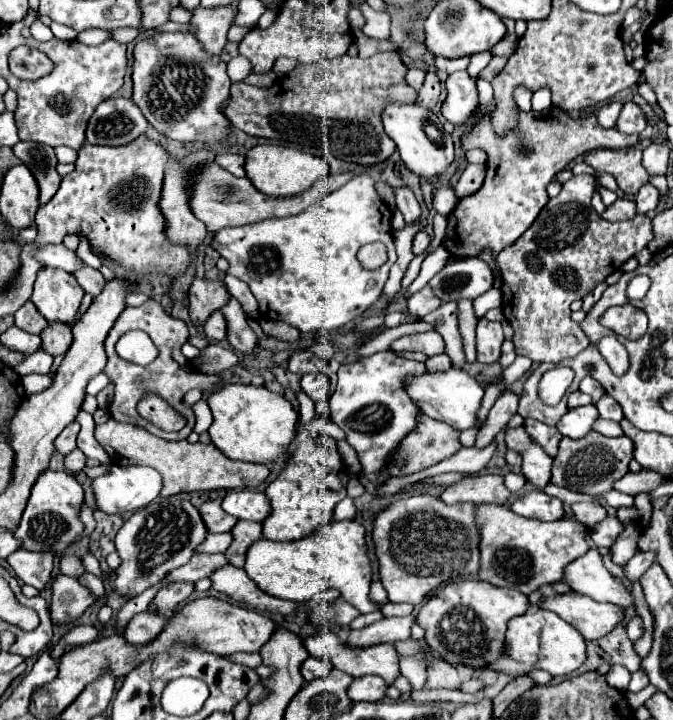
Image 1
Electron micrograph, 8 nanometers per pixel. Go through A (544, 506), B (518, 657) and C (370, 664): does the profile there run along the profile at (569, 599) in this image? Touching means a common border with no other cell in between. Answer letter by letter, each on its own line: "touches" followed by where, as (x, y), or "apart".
A: apart
B: touches (564, 620)
C: apart

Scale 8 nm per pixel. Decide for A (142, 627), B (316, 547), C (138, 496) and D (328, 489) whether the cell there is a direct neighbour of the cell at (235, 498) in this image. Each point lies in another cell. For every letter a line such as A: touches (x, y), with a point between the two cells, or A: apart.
A: apart
B: apart
C: apart
D: touches (268, 503)

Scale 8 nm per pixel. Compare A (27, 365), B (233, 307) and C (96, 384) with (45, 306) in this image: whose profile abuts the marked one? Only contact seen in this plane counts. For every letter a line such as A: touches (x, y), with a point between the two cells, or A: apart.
A: apart
B: apart
C: apart

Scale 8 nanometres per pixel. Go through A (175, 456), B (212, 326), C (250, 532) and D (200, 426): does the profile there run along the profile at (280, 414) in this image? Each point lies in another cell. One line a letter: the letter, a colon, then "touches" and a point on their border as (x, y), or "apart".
A: touches (238, 460)
B: apart
C: apart
D: touches (211, 414)

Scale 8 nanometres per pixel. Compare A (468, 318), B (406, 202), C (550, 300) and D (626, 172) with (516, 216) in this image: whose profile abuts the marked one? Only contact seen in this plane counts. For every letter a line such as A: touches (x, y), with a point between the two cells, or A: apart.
A: apart
B: apart
C: touches (525, 231)
D: touches (610, 148)

